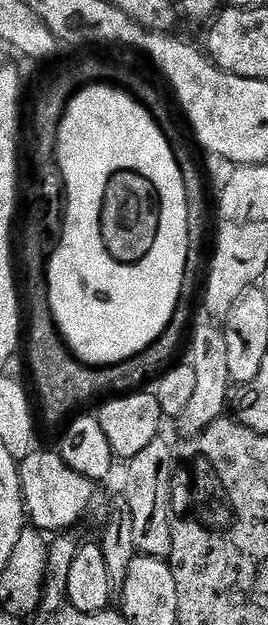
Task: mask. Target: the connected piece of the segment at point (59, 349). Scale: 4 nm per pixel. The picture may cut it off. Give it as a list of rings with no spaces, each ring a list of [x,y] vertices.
[[[43,309],[43,311],[35,311],[35,312],[32,313],[32,315],[31,315],[31,352],[29,352],[28,355],[27,355],[28,361],[31,362],[31,371],[32,371],[33,374],[35,374],[35,387],[36,387],[37,390],[43,391],[43,407],[44,407],[45,410],[47,410],[47,415],[48,415],[48,417],[51,418],[51,419],[59,419],[59,418],[62,417],[62,415],[67,415],[67,414],[68,414],[67,416],[70,416],[72,413],[78,412],[80,409],[83,409],[83,408],[79,408],[79,409],[78,409],[78,407],[83,407],[83,406],[86,405],[86,403],[91,403],[91,402],[93,402],[94,399],[98,397],[98,395],[103,395],[102,397],[111,397],[111,396],[114,396],[116,393],[134,393],[134,392],[140,390],[140,388],[142,388],[144,385],[147,385],[147,382],[149,382],[150,379],[152,379],[152,381],[158,380],[158,379],[160,378],[160,376],[162,376],[162,375],[164,374],[164,372],[166,372],[166,371],[168,370],[168,368],[170,368],[170,367],[172,366],[173,361],[171,361],[171,358],[174,357],[174,355],[175,355],[175,350],[177,350],[178,347],[179,347],[179,342],[181,342],[182,339],[183,339],[183,342],[184,342],[185,332],[188,330],[186,321],[183,320],[182,317],[176,317],[176,318],[174,318],[174,319],[171,320],[171,323],[170,323],[170,325],[167,326],[167,328],[165,329],[165,333],[163,334],[163,336],[160,337],[160,339],[157,340],[157,341],[153,344],[152,347],[147,347],[147,348],[145,348],[145,350],[143,350],[142,353],[140,353],[139,355],[134,355],[134,356],[132,357],[132,359],[127,359],[127,360],[124,361],[124,363],[114,363],[114,364],[112,365],[112,367],[89,367],[89,366],[87,366],[87,364],[82,363],[81,360],[75,358],[75,356],[71,354],[71,350],[68,349],[66,343],[64,343],[64,342],[62,342],[62,341],[56,341],[56,343],[54,343],[53,340],[47,339],[47,330],[49,330],[49,329],[52,330],[52,327],[53,327],[53,320],[52,320],[52,317],[51,317],[51,312],[50,312],[50,310]]]

